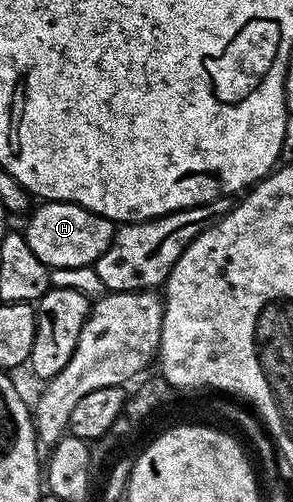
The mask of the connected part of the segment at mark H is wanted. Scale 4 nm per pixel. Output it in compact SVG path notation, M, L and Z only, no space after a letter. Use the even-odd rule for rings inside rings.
M63 200L42 202L37 206L38 209L34 208L29 213L30 221L27 222L26 228L24 227L24 235L28 246L32 246L32 254L36 254L36 258L40 258L40 262L44 262L51 270L89 269L114 241L115 221L104 218L84 206L69 204Z

